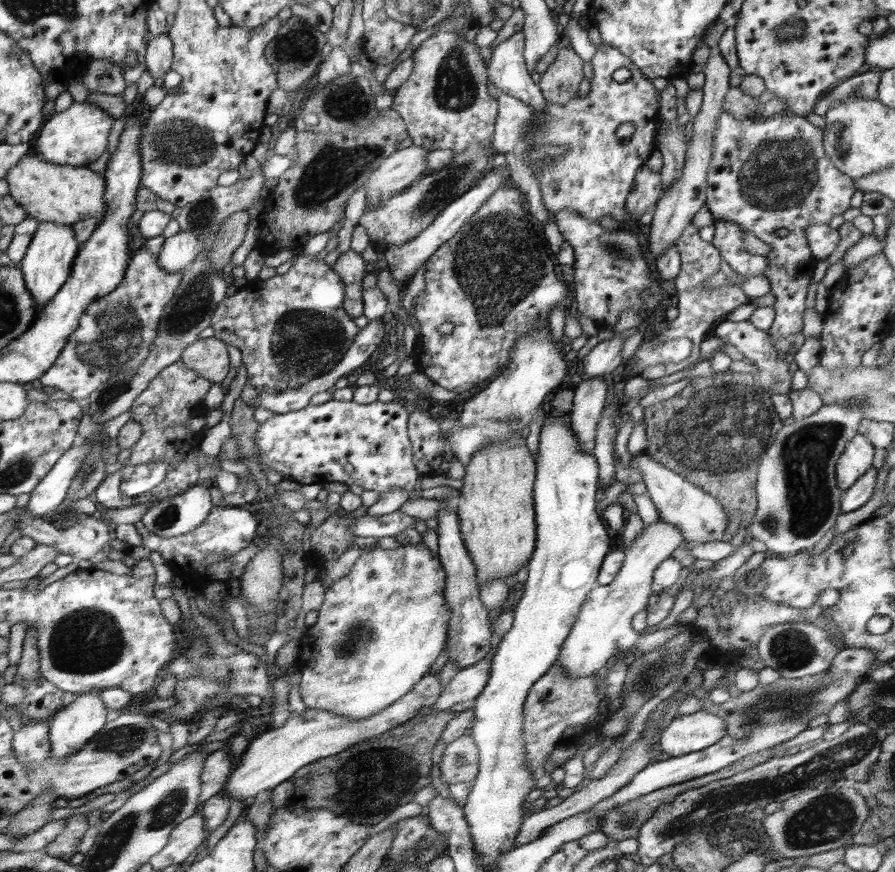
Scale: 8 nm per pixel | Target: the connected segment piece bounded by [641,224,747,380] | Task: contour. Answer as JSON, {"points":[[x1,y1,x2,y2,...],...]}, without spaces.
{"points":[[690,224,683,233,683,236,675,243,675,248,681,257,681,270,675,279,674,288,676,288,678,296,679,310,678,316,672,321,668,321,668,325,665,330,662,330,660,334,653,334,652,338,658,341,669,342,678,338,686,338,693,342,693,351,690,356,687,356,679,363,658,364,658,366,652,366,649,370,642,371,641,376,646,380,656,380,656,378,668,376,674,374,678,370,689,367,694,364,700,356,700,342,704,340,704,336,720,322,722,316,726,316,740,304,746,302,746,295,744,289,738,286,720,286,716,288,706,288,704,283,708,279,717,275,720,270,720,254,716,246,704,242,699,236,699,230,693,224]]}

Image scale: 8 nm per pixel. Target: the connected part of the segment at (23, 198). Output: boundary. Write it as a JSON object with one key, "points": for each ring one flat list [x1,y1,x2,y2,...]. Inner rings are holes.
{"points":[[30,152,22,157,22,161,10,170,5,179,9,183,11,196,16,198,26,215,39,222,72,226,89,218,96,218,100,222,108,213,105,177,88,166,75,167,46,162,38,153]]}

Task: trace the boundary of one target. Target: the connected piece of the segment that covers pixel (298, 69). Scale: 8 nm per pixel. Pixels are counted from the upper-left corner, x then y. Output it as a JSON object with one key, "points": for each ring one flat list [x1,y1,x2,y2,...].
{"points":[[292,15,283,20,278,34,268,44,265,50,265,57,268,63,274,67,278,75,278,87,291,93,302,86,306,80,312,78,317,73,320,63,324,61,322,47,326,46,326,34,310,26,300,17]]}

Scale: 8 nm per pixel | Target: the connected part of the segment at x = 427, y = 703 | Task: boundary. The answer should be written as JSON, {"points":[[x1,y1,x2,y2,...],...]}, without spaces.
{"points":[[432,672,418,683,409,695,405,695,385,711,364,720,354,721,326,710,307,709,302,714,292,713,283,726,276,729,266,728,249,742,244,754,234,761,234,768,223,789,224,793,230,797,230,802,239,800,248,804,259,792,272,790,281,782,289,780,296,770,332,754,338,754,360,740,368,740,372,736,384,734,390,728,394,729,413,718,416,719,420,708,432,708,437,703,442,688,439,672]]}

